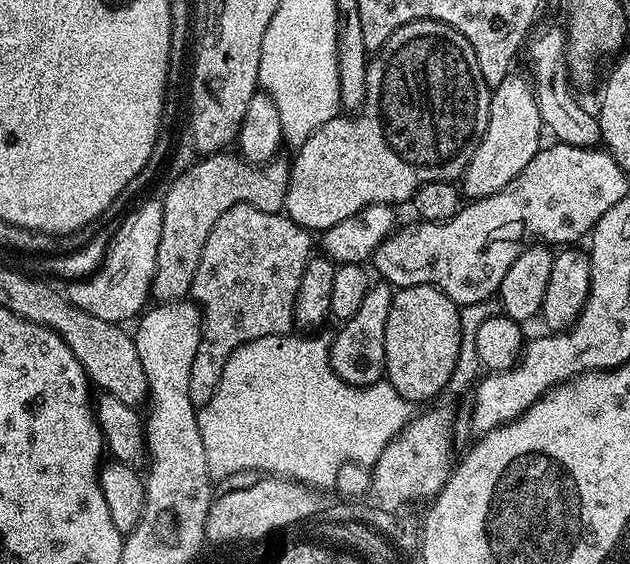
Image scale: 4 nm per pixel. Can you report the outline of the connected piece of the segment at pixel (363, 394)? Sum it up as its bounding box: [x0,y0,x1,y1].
[198,335,413,490]

